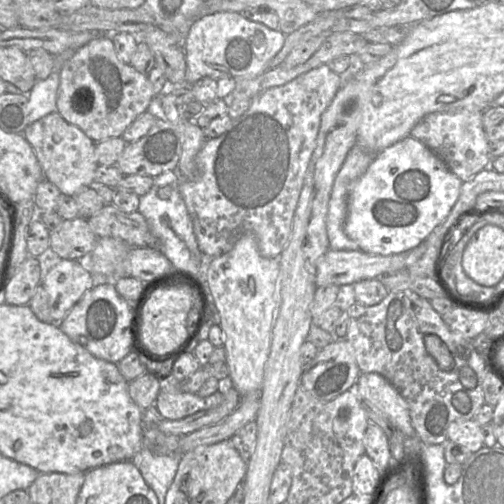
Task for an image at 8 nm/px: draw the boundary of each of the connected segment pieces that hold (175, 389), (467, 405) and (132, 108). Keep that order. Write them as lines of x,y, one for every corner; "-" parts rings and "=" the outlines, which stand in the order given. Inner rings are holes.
171,374
161,378
155,407
162,418
179,420
196,412
214,408
223,402
221,391
208,397
200,397
196,393
186,393
179,388
179,382
=
412,291
389,292
378,304
365,306
355,302
349,309
346,339
351,345
361,373
375,372
386,378
407,401
416,437
423,444
442,444
448,439
448,427
456,420
469,420
485,404
483,382
486,369
482,355
467,339
451,330
442,315
427,300
=
100,35
76,49
60,70
57,111
67,122
80,128
95,143
112,137
121,137
127,127
148,110
153,99
154,91
147,75
119,59
111,35

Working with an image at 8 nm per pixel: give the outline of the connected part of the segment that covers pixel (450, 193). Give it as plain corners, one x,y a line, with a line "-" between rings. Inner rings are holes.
407,136
379,152
368,166
365,173
353,184
348,196
348,212
344,224
344,231
346,235
358,245
359,250
366,253
387,256
408,251
423,242
429,234
446,219
459,198
462,184
461,179
447,167
440,157
415,138

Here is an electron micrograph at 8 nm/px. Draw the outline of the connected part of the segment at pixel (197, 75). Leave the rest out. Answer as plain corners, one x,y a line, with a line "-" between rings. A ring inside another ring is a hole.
220,11
205,15
191,25
184,41
185,83
192,85
203,77
215,80
227,77
257,77
270,69
270,61
282,49
285,36
279,29
272,30
237,12

